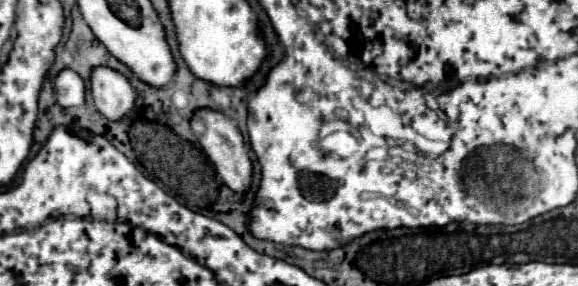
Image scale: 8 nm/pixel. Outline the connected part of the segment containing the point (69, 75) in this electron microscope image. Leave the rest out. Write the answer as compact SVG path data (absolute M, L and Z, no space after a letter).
M63 69L55 75L53 91L61 107L77 107L85 103L85 83L71 69Z

